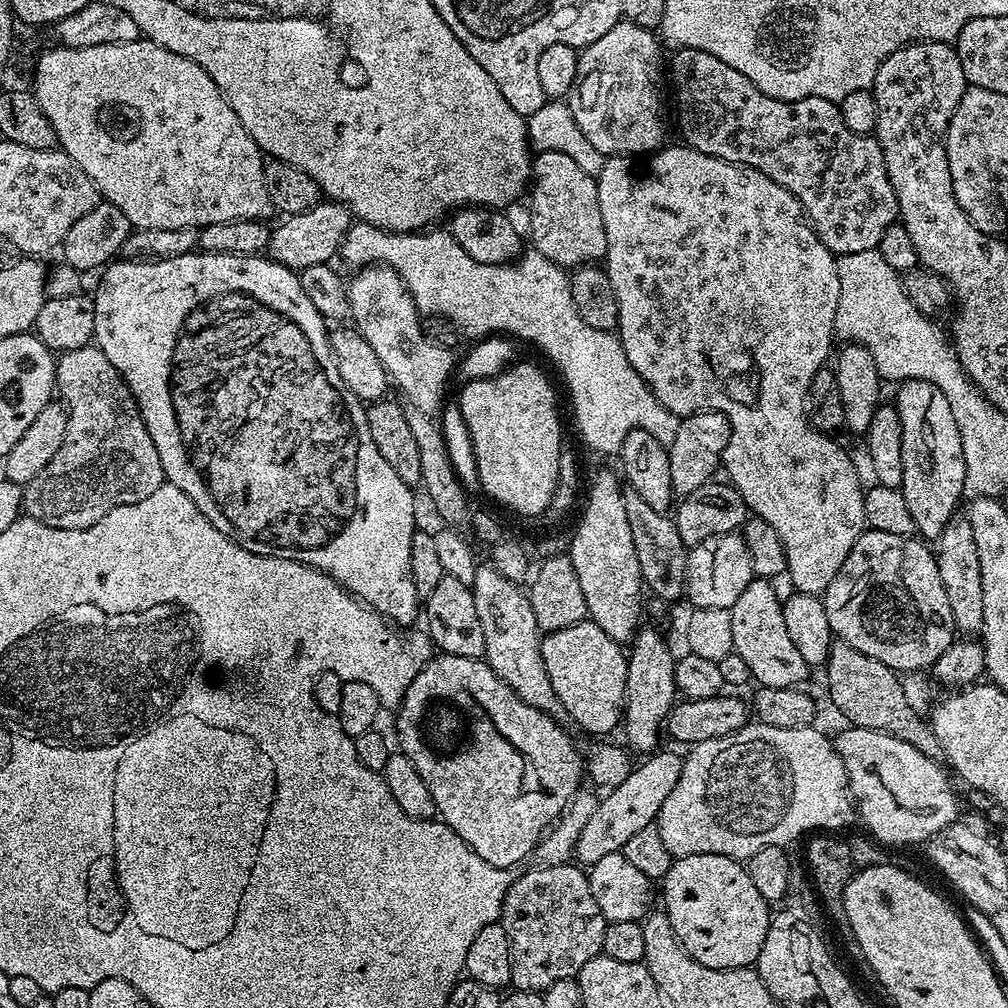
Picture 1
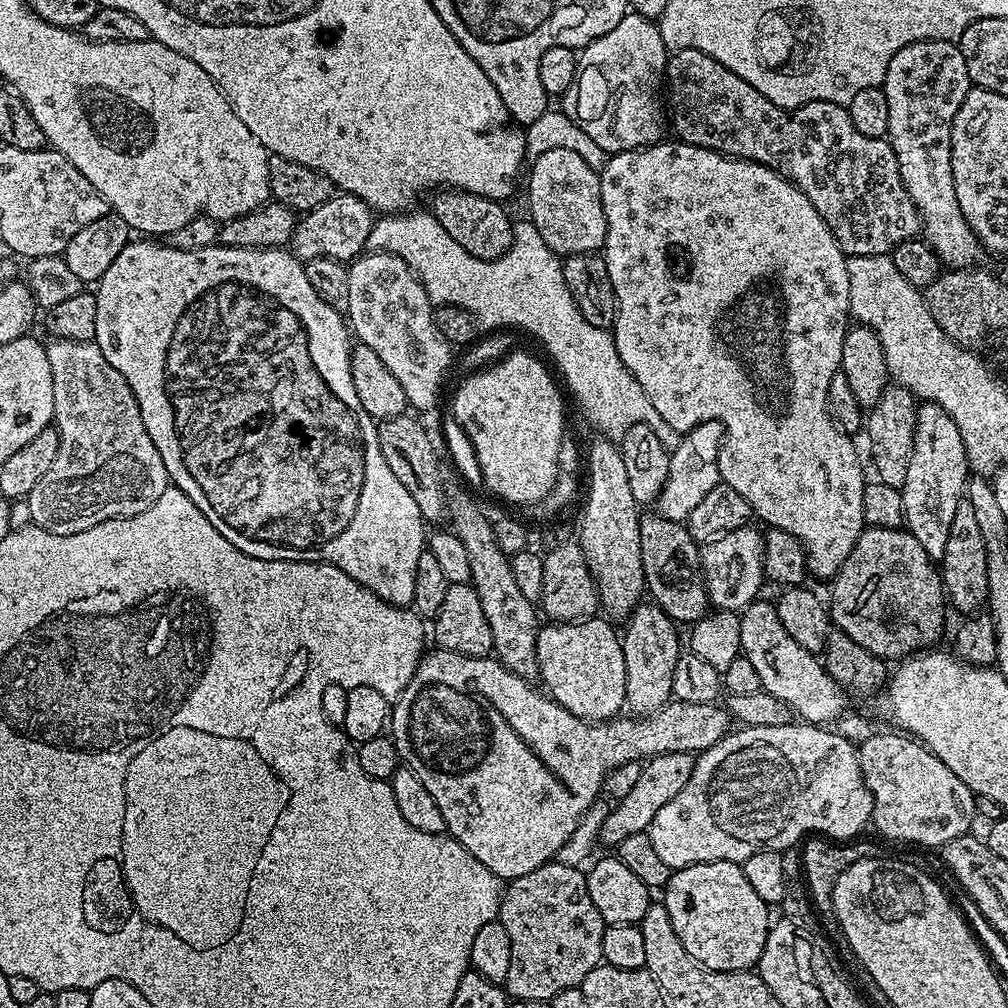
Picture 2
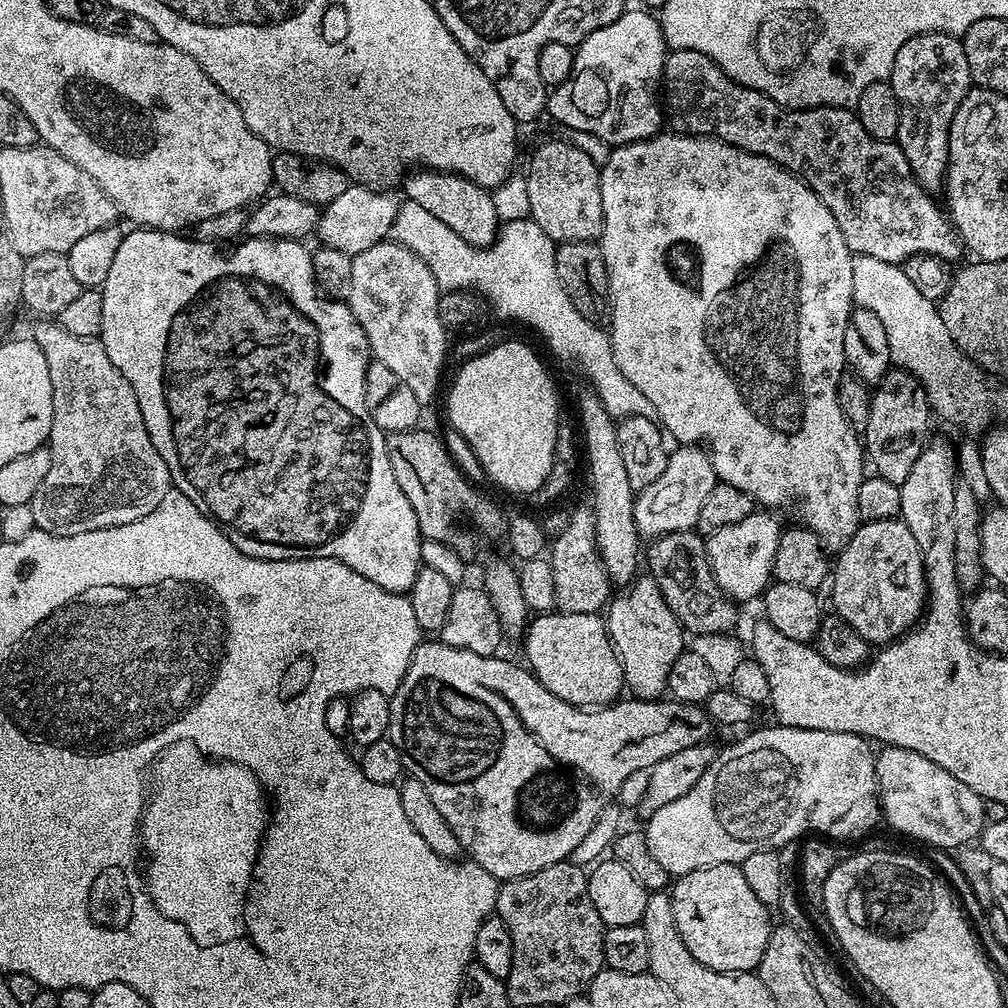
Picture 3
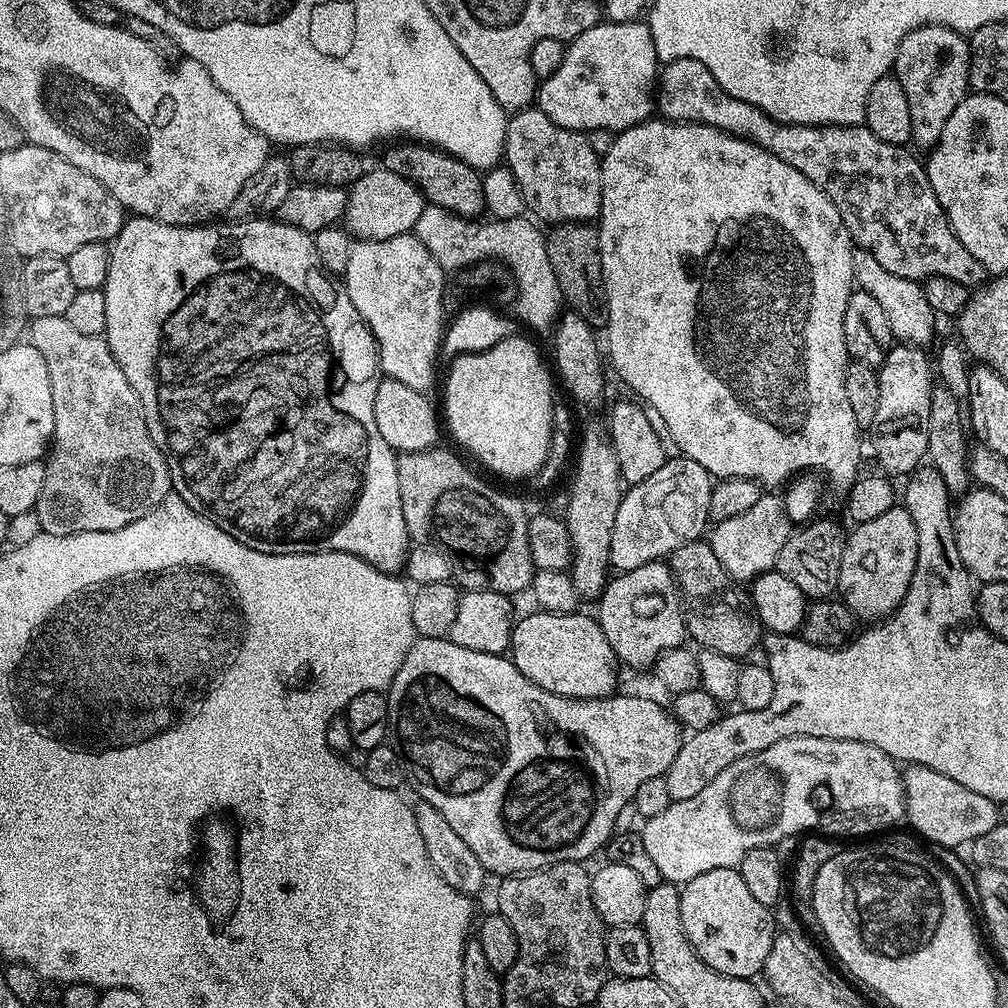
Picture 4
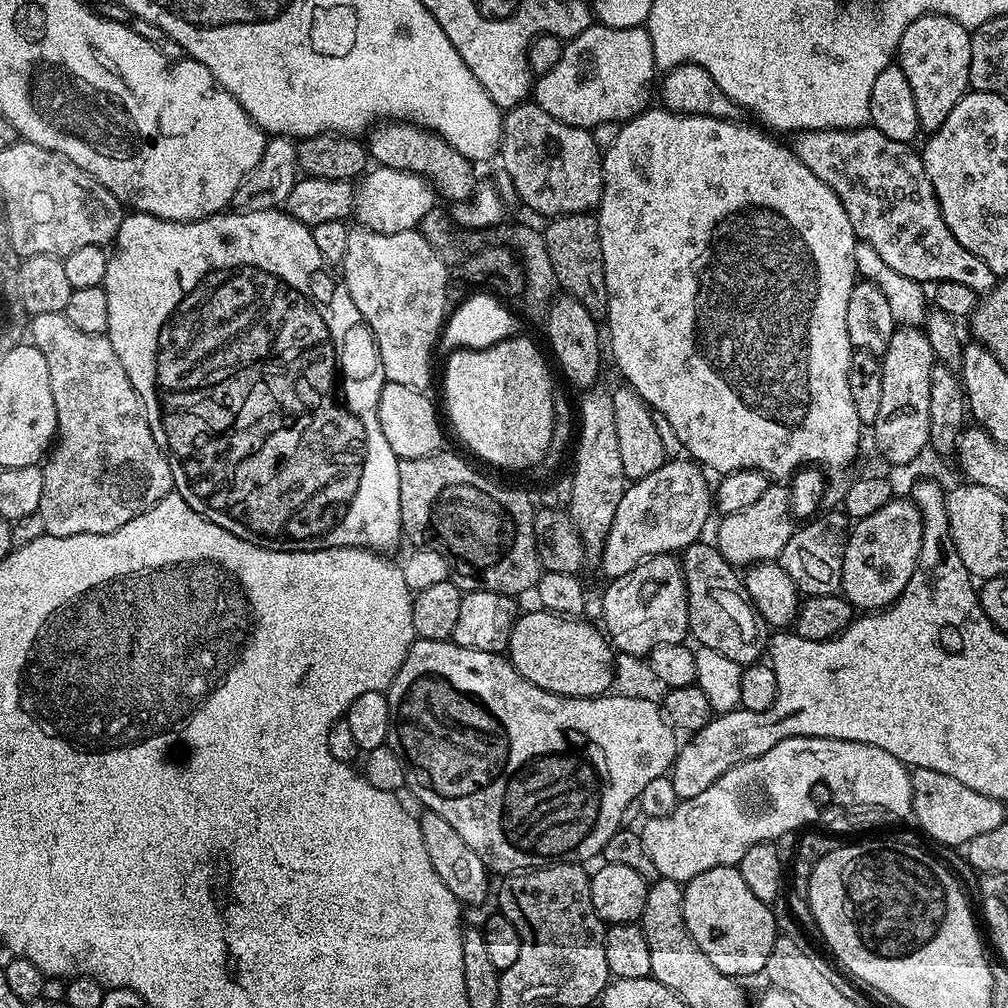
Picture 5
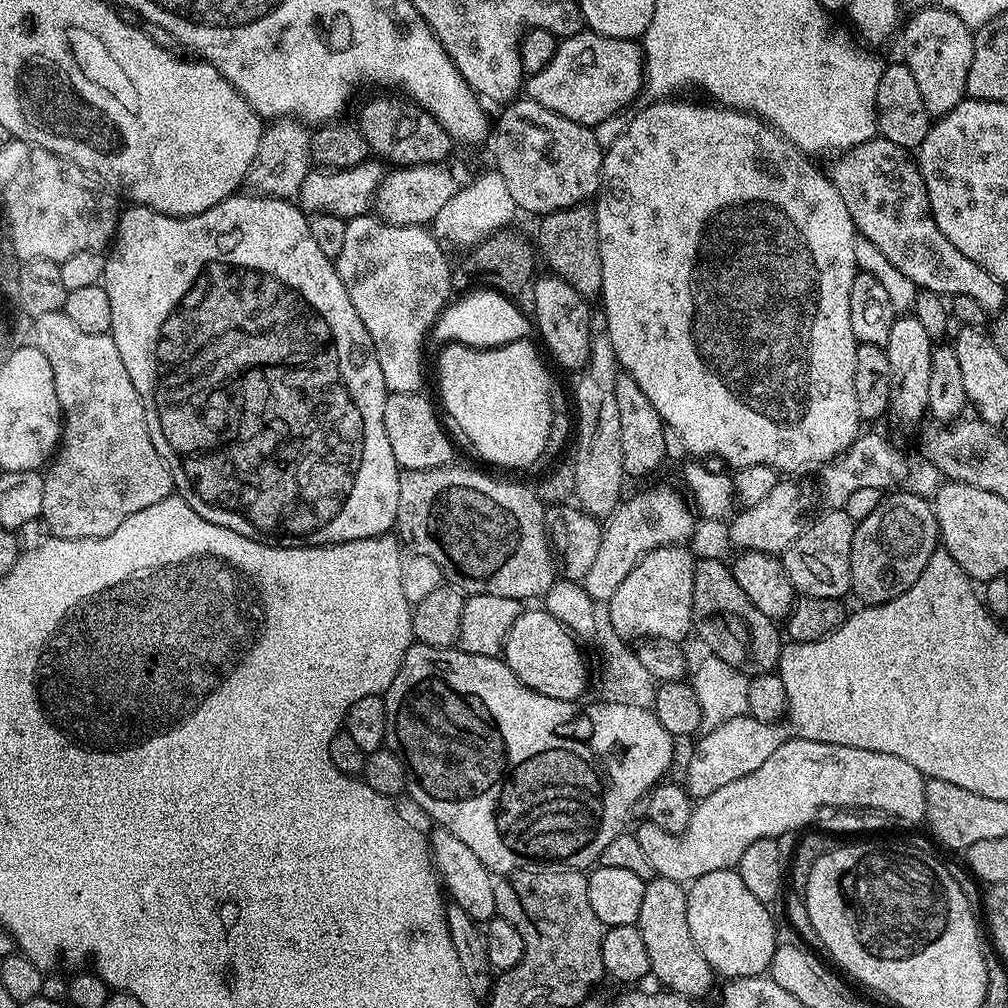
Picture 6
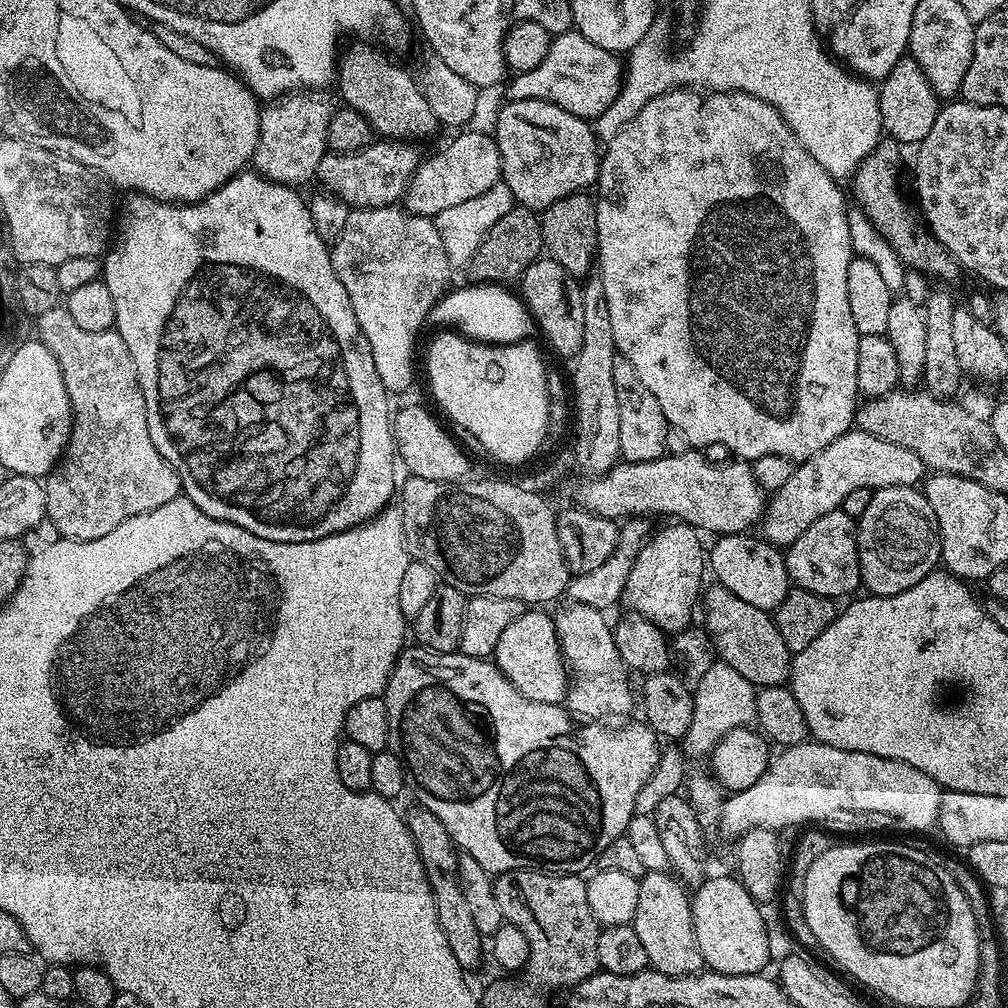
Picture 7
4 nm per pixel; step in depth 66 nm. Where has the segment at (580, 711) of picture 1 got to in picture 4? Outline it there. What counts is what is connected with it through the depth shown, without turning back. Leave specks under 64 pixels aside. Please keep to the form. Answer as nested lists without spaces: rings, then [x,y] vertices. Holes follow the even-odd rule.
[[[532,610],[529,616],[524,616],[515,621],[512,625],[512,642],[510,645],[510,659],[519,672],[526,678],[530,678],[530,682],[534,682],[542,690],[546,690],[550,694],[558,694],[566,698],[574,698],[575,700],[603,700],[604,697],[613,695],[617,691],[616,688],[616,668],[618,669],[618,661],[614,650],[610,650],[610,642],[606,642],[606,634],[602,634],[602,626],[599,619],[595,615],[583,616],[583,611],[574,612],[546,612],[543,610]]]

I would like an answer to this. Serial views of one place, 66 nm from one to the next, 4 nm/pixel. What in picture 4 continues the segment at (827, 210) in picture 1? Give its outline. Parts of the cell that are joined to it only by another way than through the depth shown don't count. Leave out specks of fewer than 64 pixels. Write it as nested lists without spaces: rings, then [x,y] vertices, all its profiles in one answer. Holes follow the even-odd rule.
[[[678,58],[668,60],[658,72],[658,112],[665,120],[677,124],[709,124],[726,132],[757,144],[770,154],[782,158],[786,166],[794,166],[798,174],[806,174],[830,202],[838,210],[846,230],[853,241],[863,251],[872,252],[874,258],[890,274],[898,274],[907,280],[917,282],[933,276],[944,276],[965,286],[977,285],[984,277],[984,267],[977,262],[958,242],[938,198],[934,194],[934,186],[930,186],[927,167],[920,164],[907,151],[907,147],[890,142],[882,142],[864,124],[848,123],[800,123],[788,124],[776,120],[769,112],[764,112],[758,105],[750,101],[736,98],[722,88],[700,60],[694,58]]]

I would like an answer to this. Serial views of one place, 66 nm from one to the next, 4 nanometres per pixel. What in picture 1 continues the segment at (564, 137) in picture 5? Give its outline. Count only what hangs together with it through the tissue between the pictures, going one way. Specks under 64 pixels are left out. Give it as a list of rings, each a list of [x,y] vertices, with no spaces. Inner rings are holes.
[[[543,152],[535,157],[532,166],[531,179],[534,183],[530,188],[530,196],[532,192],[532,242],[531,247],[540,251],[543,255],[550,260],[550,262],[556,263],[560,268],[565,270],[575,270],[581,266],[592,266],[597,262],[603,261],[604,255],[608,253],[606,250],[606,226],[602,226],[602,209],[598,207],[598,186],[596,185],[596,177],[586,173],[581,167],[577,165],[567,154]]]

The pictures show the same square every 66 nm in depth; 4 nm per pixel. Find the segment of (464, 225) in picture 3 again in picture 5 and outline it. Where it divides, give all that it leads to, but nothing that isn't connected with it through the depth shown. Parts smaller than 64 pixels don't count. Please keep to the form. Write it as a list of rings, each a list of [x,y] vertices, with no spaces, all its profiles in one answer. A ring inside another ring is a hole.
[[[384,122],[367,133],[366,147],[369,157],[379,167],[406,170],[423,176],[436,189],[441,201],[467,202],[473,198],[478,185],[476,172],[472,169],[475,168],[473,161],[458,154],[458,150],[454,150],[454,146],[450,146],[450,142],[443,140],[437,132],[429,132],[411,122]]]

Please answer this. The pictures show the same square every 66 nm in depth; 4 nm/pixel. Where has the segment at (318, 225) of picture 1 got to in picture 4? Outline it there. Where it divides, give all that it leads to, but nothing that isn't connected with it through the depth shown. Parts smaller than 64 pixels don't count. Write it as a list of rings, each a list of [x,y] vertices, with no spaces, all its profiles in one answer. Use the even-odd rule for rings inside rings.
[[[377,166],[373,172],[372,169],[365,171],[350,185],[347,193],[342,224],[357,241],[385,240],[411,233],[426,205],[420,189],[408,176],[400,176],[383,166]]]

